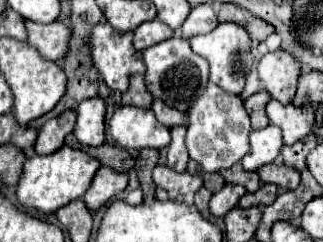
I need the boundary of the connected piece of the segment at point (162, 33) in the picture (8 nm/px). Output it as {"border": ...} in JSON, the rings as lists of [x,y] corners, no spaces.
{"border":[[[153,19],[151,23],[141,23],[141,27],[133,31],[133,47],[135,47],[135,51],[143,51],[151,45],[157,45],[157,43],[169,39],[171,35],[173,35],[173,31],[167,31],[167,27],[163,27],[163,23]]]}

